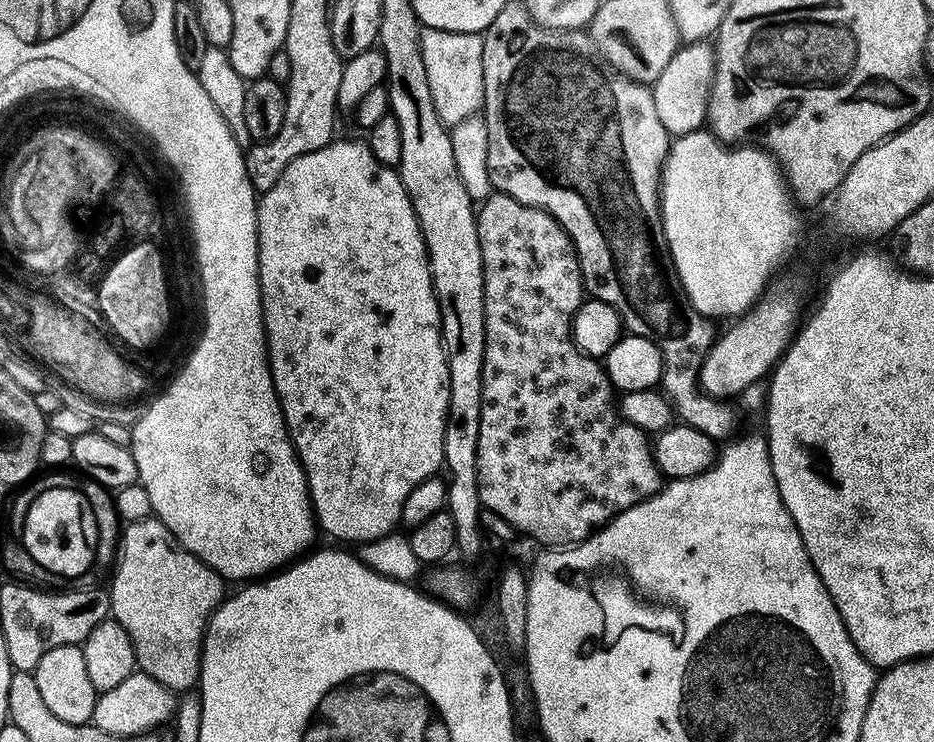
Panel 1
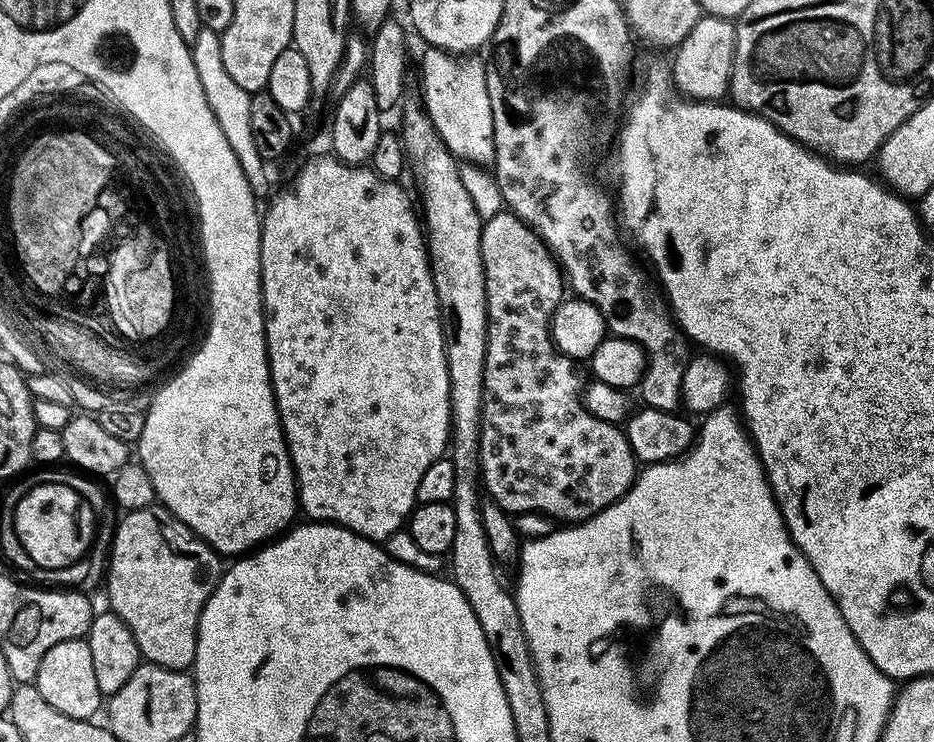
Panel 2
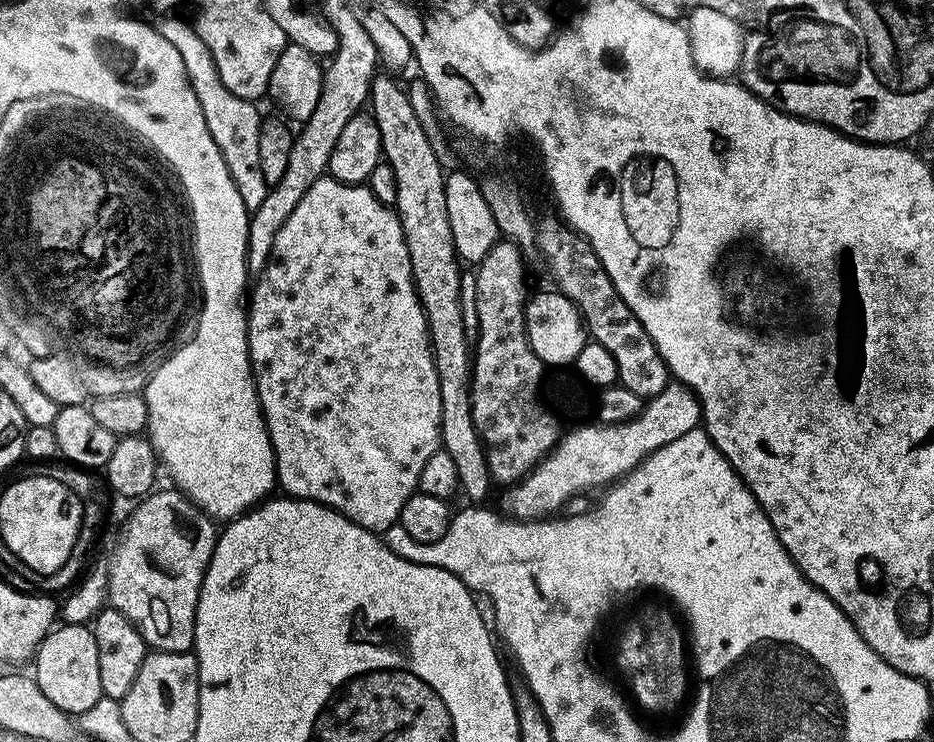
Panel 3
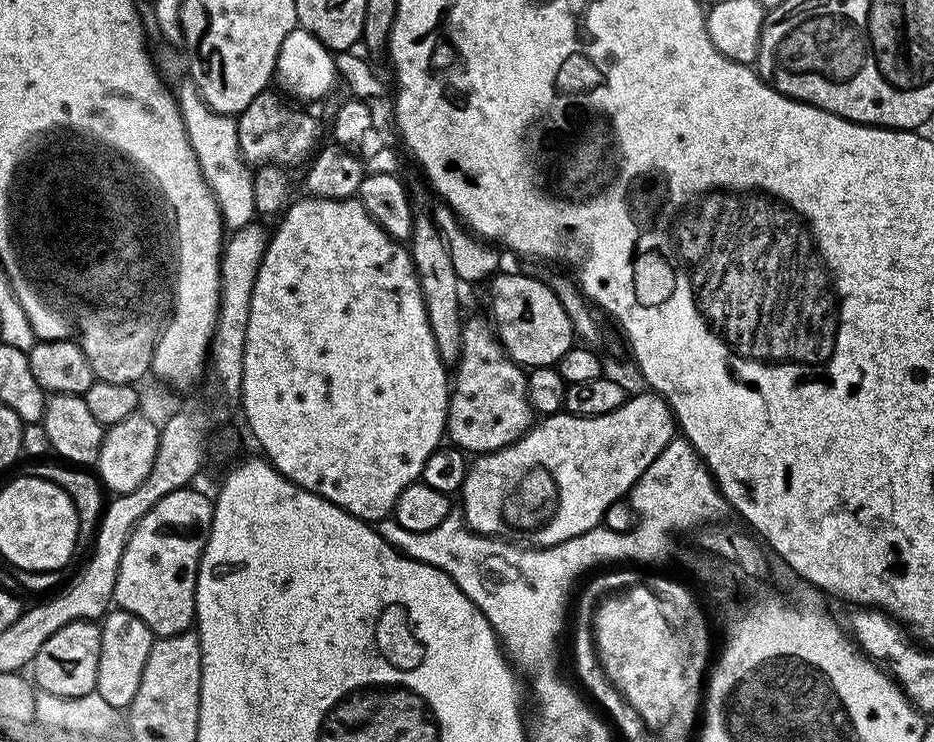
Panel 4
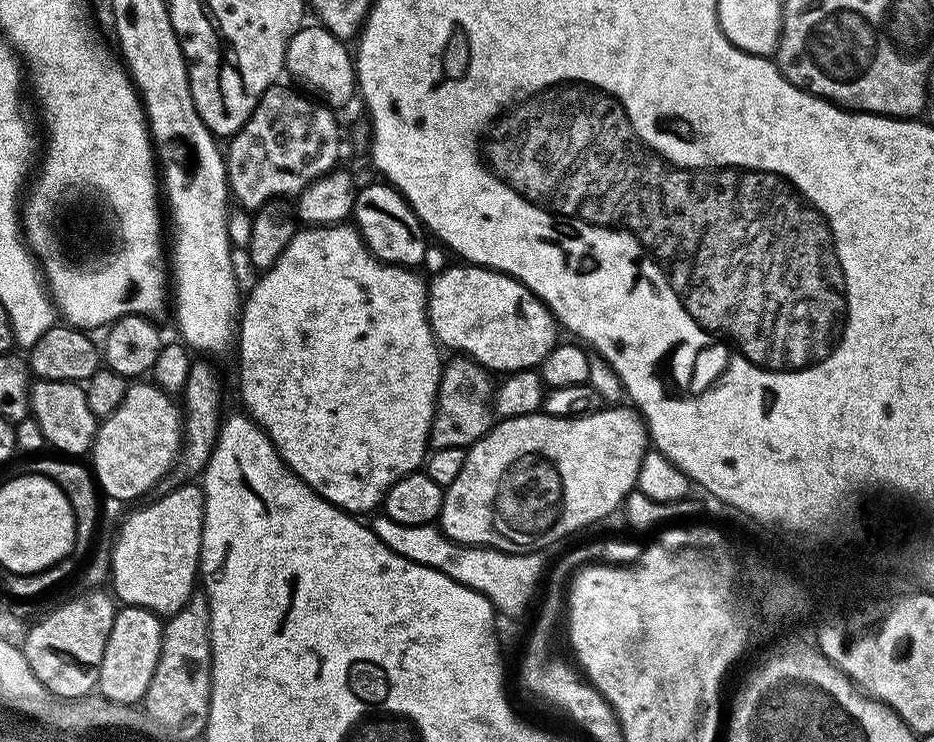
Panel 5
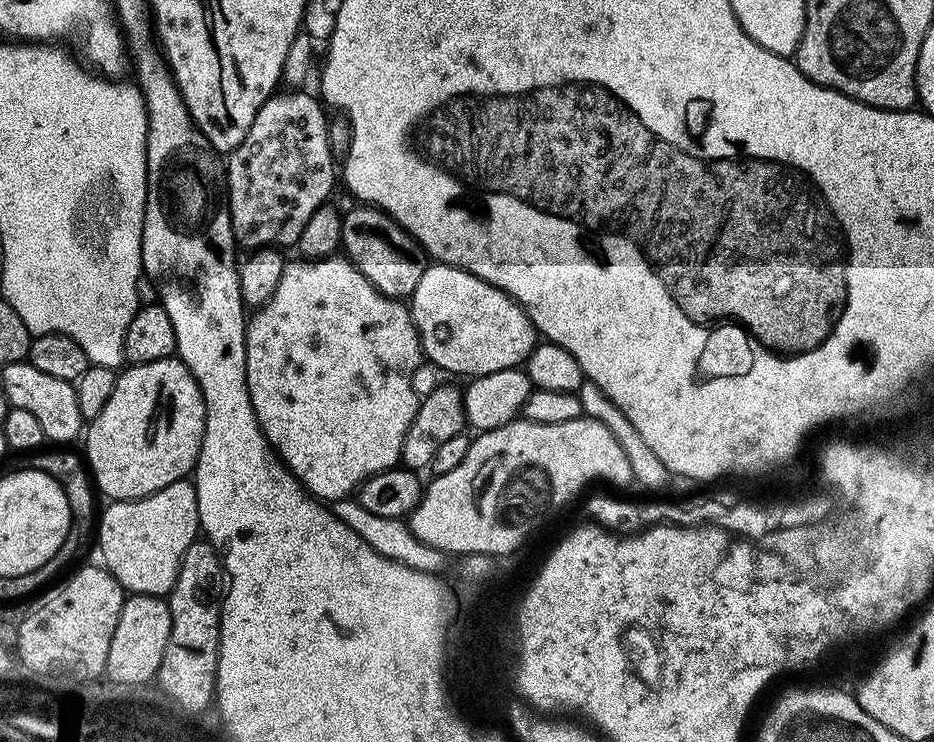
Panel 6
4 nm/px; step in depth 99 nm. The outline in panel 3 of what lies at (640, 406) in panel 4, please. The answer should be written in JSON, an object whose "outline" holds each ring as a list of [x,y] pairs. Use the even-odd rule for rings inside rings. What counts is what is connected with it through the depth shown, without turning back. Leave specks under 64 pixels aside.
{"outline":[[[670,382],[662,394],[651,397],[641,407],[640,413],[633,420],[625,420],[622,424],[602,424],[591,422],[576,428],[573,432],[565,431],[562,439],[523,480],[511,485],[504,496],[503,511],[517,520],[542,520],[552,518],[571,496],[584,492],[587,488],[596,488],[599,484],[611,485],[633,472],[644,459],[662,446],[674,442],[674,438],[682,438],[682,434],[690,434],[690,430],[701,427],[702,409],[700,399],[685,384]]]}

